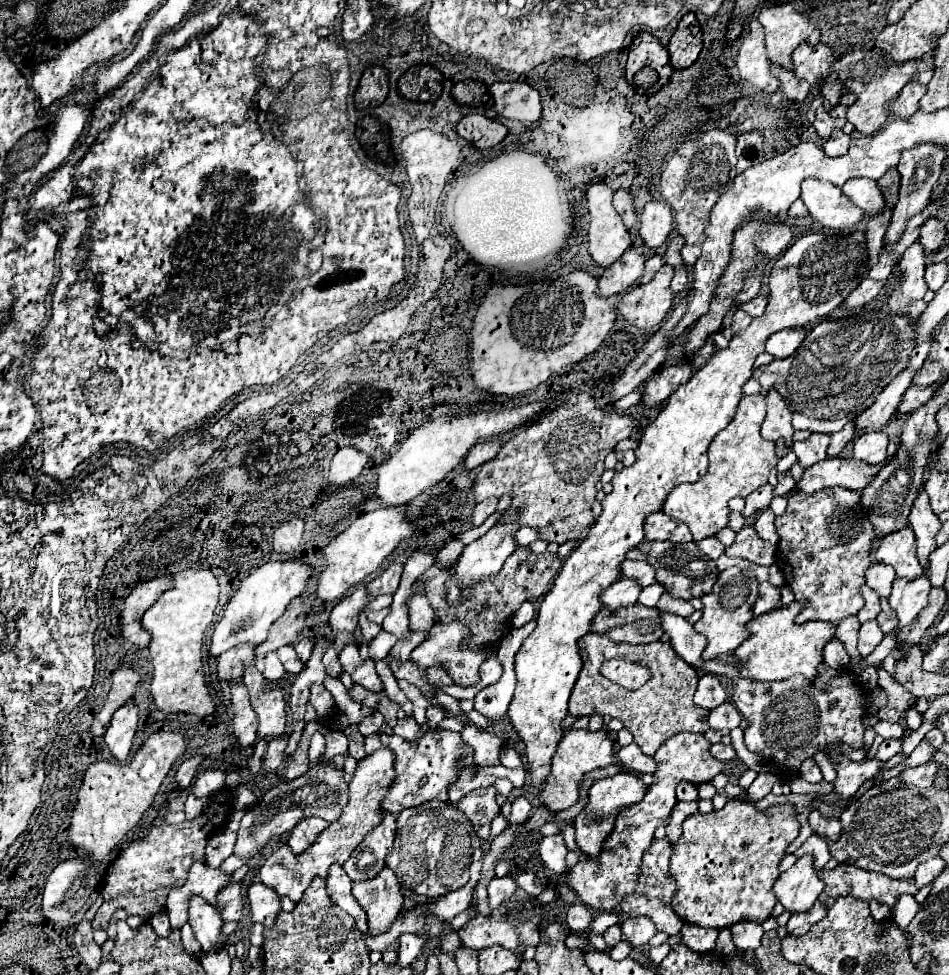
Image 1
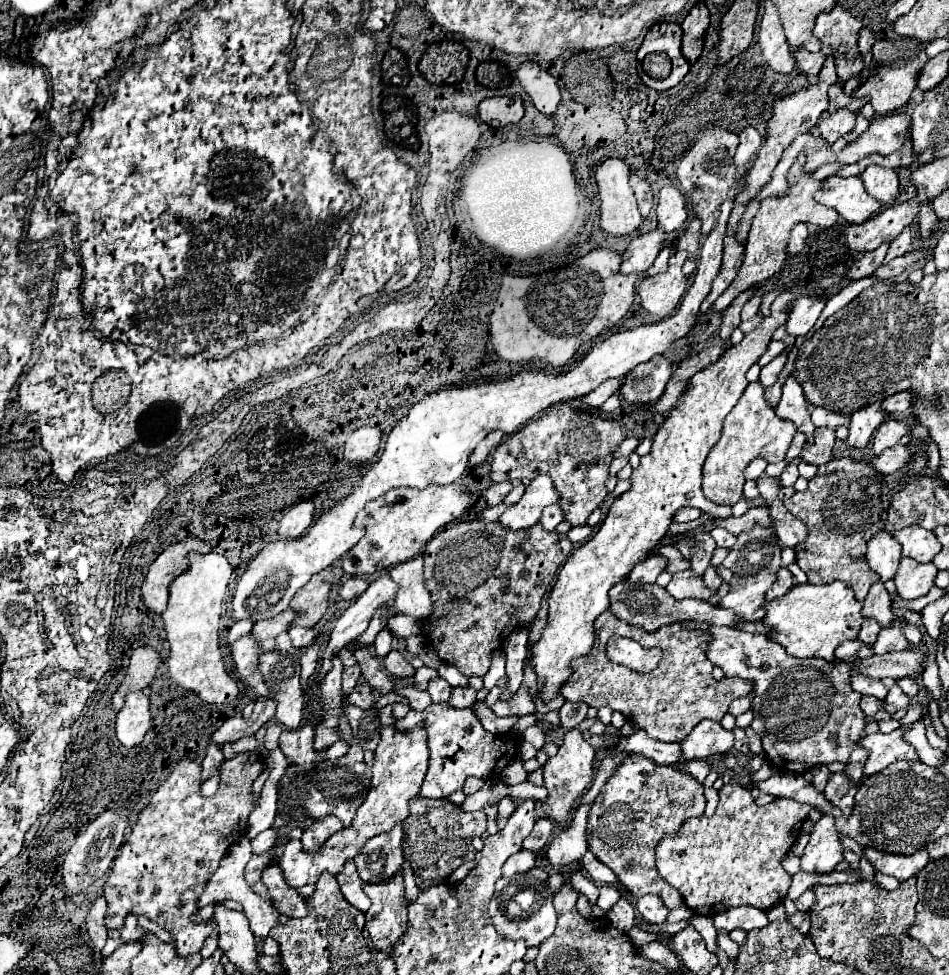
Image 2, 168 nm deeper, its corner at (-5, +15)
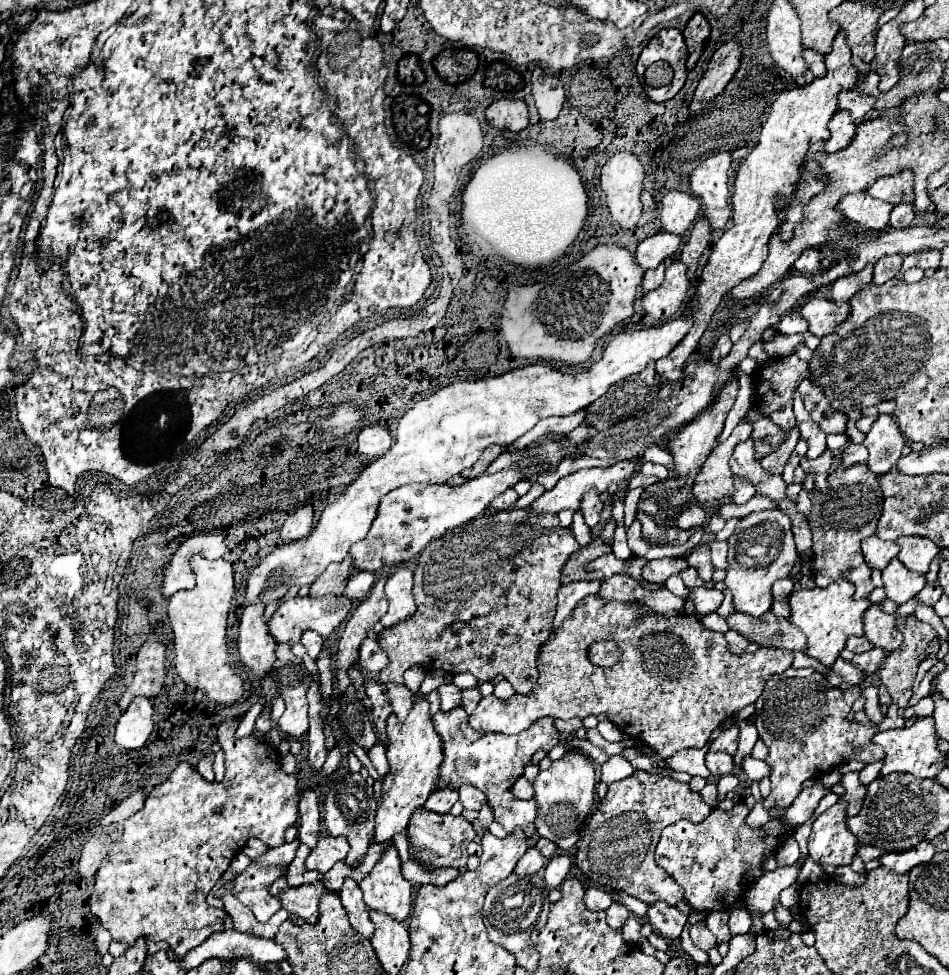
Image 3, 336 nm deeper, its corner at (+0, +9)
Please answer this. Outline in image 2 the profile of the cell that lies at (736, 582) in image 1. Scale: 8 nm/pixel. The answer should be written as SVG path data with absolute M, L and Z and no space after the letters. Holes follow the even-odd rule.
M754 525L750 533L740 533L736 545L730 549L724 563L718 567L718 575L730 583L730 593L720 601L720 607L736 611L746 621L756 621L766 615L764 611L764 597L766 591L772 587L778 569L782 567L780 561L780 541L776 537L776 529L764 529L762 525Z

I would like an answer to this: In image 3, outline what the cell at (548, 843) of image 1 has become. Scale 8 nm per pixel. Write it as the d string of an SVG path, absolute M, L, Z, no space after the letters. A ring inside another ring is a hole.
M555 855L555 857L551 857L547 861L547 867L545 867L545 883L551 889L559 887L565 881L569 869L571 869L571 857L569 855Z

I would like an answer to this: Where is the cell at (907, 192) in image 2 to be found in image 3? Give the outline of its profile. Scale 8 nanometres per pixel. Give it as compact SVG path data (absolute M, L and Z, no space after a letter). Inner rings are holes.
M901 203L901 205L895 205L893 211L891 211L891 221L889 225L895 227L895 229L903 229L903 227L909 227L911 221L913 221L913 205L911 203Z

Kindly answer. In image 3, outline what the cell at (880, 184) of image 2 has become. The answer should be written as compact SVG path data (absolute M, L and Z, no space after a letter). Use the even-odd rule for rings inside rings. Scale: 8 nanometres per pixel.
M905 171L901 175L895 177L879 177L869 189L867 193L875 199L887 201L891 205L897 203L911 203L913 201L913 193L911 193L911 173Z

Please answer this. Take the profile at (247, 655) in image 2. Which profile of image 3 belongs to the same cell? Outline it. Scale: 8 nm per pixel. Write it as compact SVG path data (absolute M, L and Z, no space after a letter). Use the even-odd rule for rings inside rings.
M253 603L243 611L237 639L239 663L247 667L257 679L263 679L271 671L277 647L273 637L267 633L267 623L261 619L263 609L263 603Z

